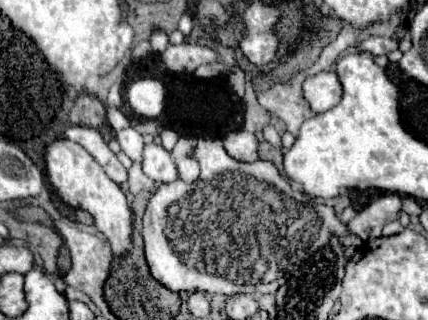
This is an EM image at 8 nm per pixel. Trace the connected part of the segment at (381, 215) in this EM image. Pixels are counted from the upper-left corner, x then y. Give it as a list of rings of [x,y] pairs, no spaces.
[[[385,194],[373,200],[367,208],[363,208],[347,226],[359,238],[373,240],[381,236],[385,224],[399,220],[399,212],[401,212],[401,198],[397,194]]]

